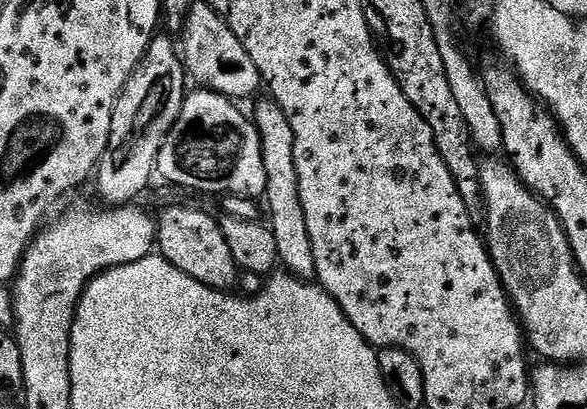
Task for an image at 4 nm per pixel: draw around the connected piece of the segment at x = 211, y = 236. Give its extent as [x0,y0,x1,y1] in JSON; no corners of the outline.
[155,205,239,291]

